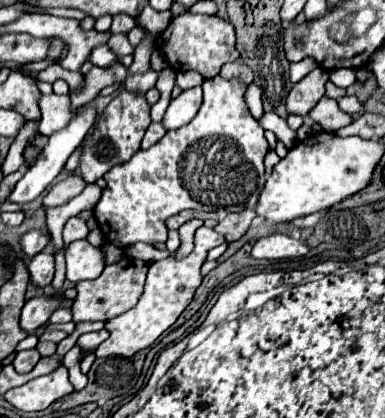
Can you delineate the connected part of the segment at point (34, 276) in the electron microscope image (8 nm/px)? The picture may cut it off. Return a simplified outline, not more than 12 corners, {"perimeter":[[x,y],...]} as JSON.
{"perimeter":[[37,254],[27,264],[31,284],[43,288],[55,274],[55,258]]}

